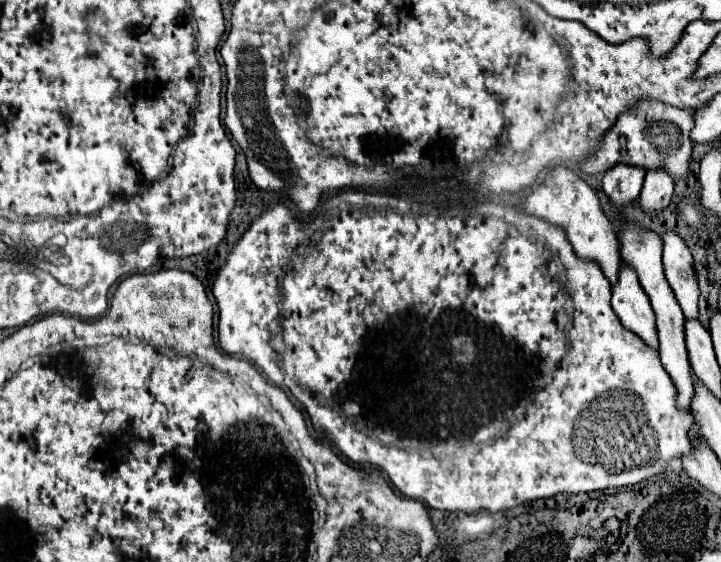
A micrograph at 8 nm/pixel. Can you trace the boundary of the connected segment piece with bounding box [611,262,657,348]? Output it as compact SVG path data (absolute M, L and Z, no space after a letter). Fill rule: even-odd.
M621 262L617 284L611 286L611 308L627 330L635 332L651 348L657 348L655 314L637 280L637 272L633 272L633 268L629 268L625 262Z

